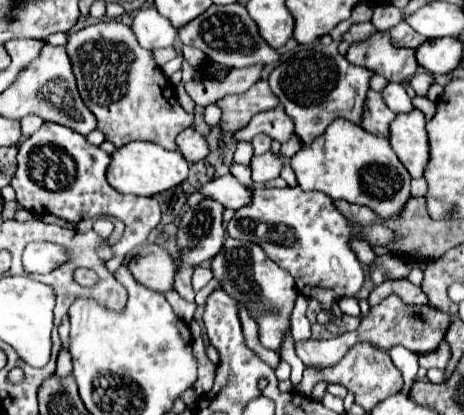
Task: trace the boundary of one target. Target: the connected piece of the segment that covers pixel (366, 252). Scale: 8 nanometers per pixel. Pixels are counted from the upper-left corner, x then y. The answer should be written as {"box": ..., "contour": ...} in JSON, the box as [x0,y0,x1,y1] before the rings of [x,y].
{"box":[351,241,377,267],"contour":[[[353,241],[351,245],[353,245],[353,249],[357,251],[357,257],[359,257],[359,261],[361,261],[365,267],[373,265],[373,261],[377,259],[377,255],[373,253],[373,249],[371,249],[371,247],[369,247],[365,241],[357,241],[357,243]]]}

